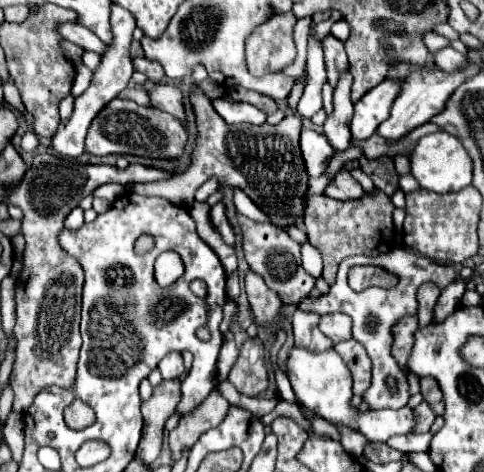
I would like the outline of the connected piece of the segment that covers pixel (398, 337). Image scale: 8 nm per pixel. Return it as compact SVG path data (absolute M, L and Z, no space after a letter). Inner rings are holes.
M406 316L394 326L392 354L394 354L394 358L398 360L400 366L406 366L406 362L410 358L410 350L414 346L414 330L416 330L416 326L418 326L418 318L414 318L414 316Z

